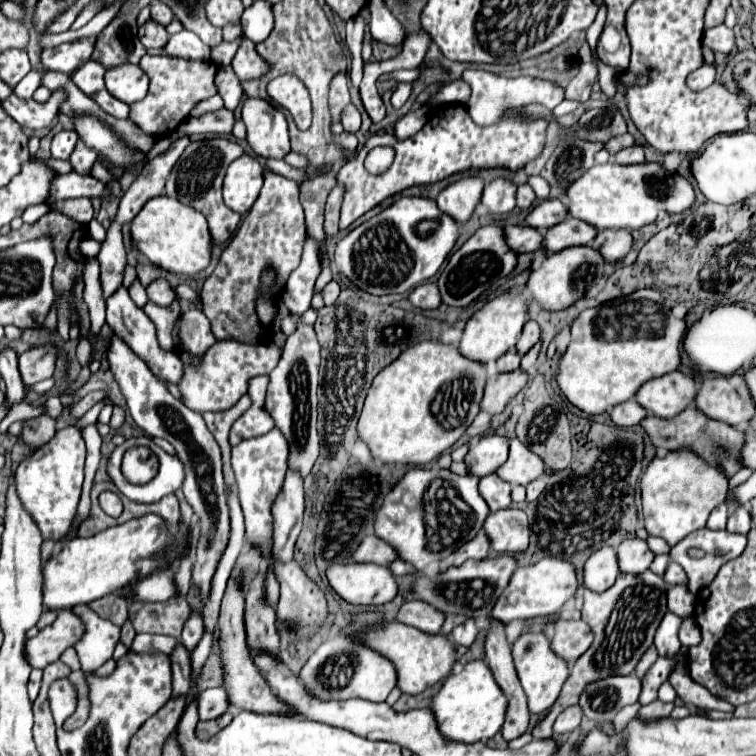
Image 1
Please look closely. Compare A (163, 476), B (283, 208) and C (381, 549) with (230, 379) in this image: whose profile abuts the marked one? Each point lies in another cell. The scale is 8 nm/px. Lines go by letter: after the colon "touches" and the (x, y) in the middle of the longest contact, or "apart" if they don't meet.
A: apart
B: touches (242, 342)
C: apart

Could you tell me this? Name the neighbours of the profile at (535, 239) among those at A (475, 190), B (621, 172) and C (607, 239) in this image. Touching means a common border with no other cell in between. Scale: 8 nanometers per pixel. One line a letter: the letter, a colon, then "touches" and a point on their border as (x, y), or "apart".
A: apart
B: apart
C: apart

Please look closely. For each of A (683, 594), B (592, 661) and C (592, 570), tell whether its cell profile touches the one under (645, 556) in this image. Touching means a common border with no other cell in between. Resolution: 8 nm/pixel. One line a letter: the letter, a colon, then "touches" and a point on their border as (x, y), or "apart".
A: apart
B: touches (634, 574)
C: touches (617, 561)

